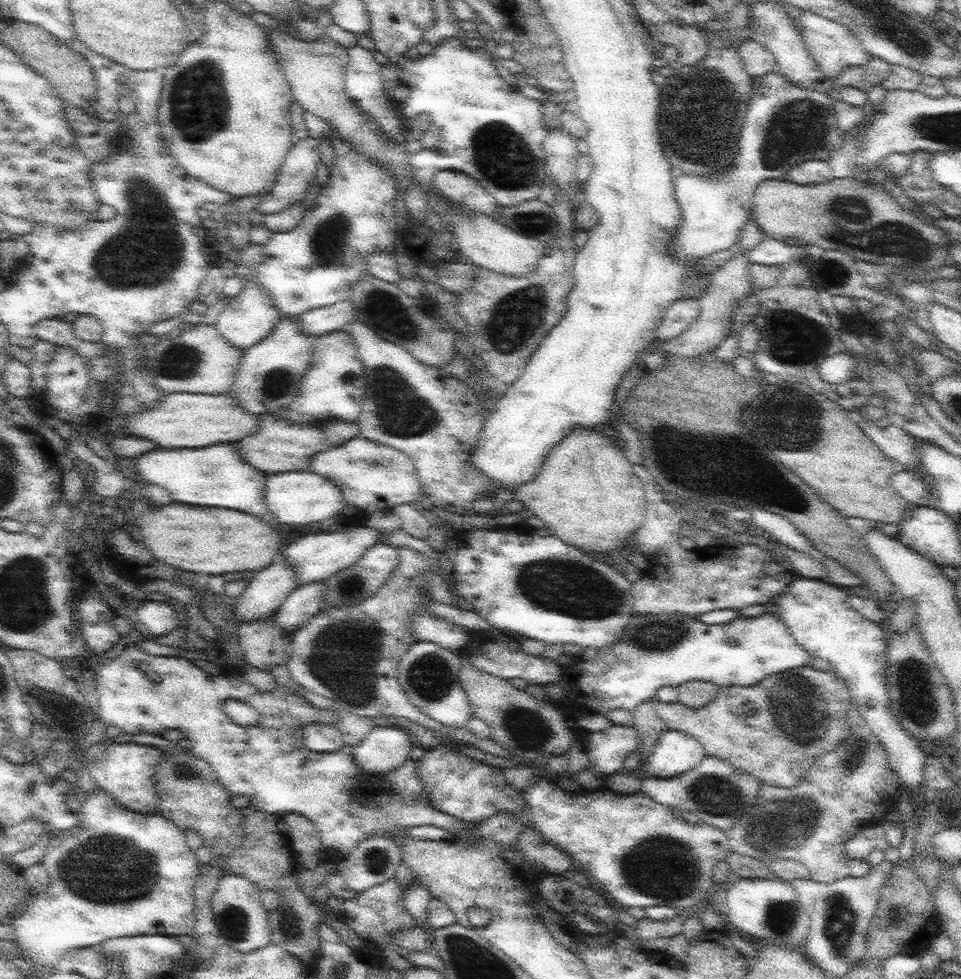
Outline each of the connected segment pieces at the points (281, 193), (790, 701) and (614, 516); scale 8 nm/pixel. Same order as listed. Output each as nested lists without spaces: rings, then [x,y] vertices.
[[[307,136],[293,144],[291,152],[285,156],[273,190],[259,196],[257,210],[265,216],[281,212],[297,202],[303,202],[309,182],[315,178],[317,164],[321,164],[317,138]]]
[[[809,664],[783,674],[771,674],[771,678],[763,678],[763,682],[757,682],[755,686],[721,688],[711,704],[697,710],[691,710],[681,702],[655,702],[655,712],[665,720],[669,730],[679,730],[693,736],[699,744],[703,744],[707,756],[721,758],[729,762],[731,768],[753,774],[753,778],[757,778],[761,784],[777,788],[795,788],[801,784],[817,758],[823,758],[827,752],[835,750],[835,746],[839,746],[851,734],[851,726],[847,722],[849,708],[851,690],[847,688],[847,682],[835,672],[815,670]]]
[[[575,428],[569,436],[565,436],[563,442],[559,442],[547,454],[539,474],[515,490],[513,500],[523,502],[525,508],[529,508],[529,514],[535,514],[541,522],[547,522],[543,526],[549,530],[549,536],[557,536],[585,552],[603,554],[627,546],[625,542],[629,542],[631,534],[635,534],[645,522],[645,492],[641,480],[633,474],[631,464],[617,448],[617,444],[593,430]]]

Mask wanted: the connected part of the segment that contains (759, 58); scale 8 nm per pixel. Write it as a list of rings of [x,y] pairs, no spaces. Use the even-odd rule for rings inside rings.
[[[745,40],[737,50],[739,50],[743,66],[751,78],[759,78],[767,72],[777,70],[777,60],[775,60],[773,52],[767,50],[765,46],[761,46],[759,42]]]

